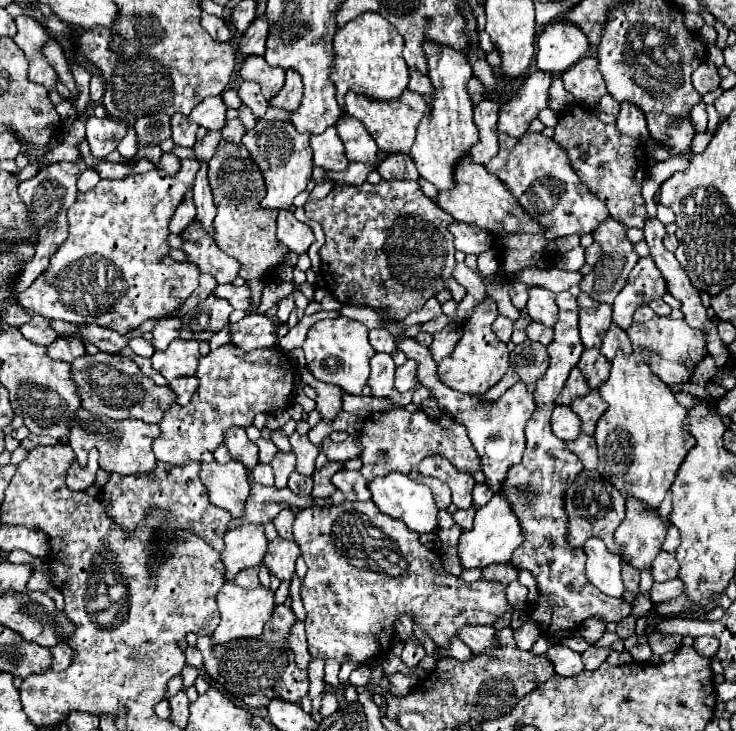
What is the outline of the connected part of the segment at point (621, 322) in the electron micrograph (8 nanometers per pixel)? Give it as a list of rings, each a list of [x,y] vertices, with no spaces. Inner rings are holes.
[[[650,256],[640,258],[632,268],[626,286],[612,304],[612,322],[620,328],[628,328],[632,324],[632,314],[636,312],[636,308],[640,308],[642,304],[650,304],[664,294],[666,282],[662,280],[662,274],[658,272],[654,260],[650,260]]]

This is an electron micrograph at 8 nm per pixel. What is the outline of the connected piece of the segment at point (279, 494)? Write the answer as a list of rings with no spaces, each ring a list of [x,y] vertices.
[[[252,482],[252,492],[246,502],[246,516],[232,520],[228,528],[242,524],[268,524],[284,508],[310,508],[314,504],[312,496],[298,496],[290,488],[274,488]]]

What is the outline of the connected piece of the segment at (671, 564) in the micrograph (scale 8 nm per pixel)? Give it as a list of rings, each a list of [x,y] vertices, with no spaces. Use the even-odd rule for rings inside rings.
[[[660,552],[654,562],[652,562],[652,574],[654,574],[654,582],[666,582],[678,576],[678,560],[674,560],[674,554],[668,552]]]

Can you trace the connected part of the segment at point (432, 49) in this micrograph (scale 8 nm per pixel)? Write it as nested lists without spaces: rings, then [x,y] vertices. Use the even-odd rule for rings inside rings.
[[[426,44],[426,58],[430,68],[430,80],[436,88],[432,96],[432,118],[422,120],[418,126],[418,134],[412,146],[412,160],[420,172],[420,176],[434,184],[438,190],[454,188],[454,168],[462,156],[470,154],[470,148],[478,142],[478,128],[474,124],[474,104],[468,94],[468,80],[472,76],[472,68],[466,56],[454,52],[446,46]]]

